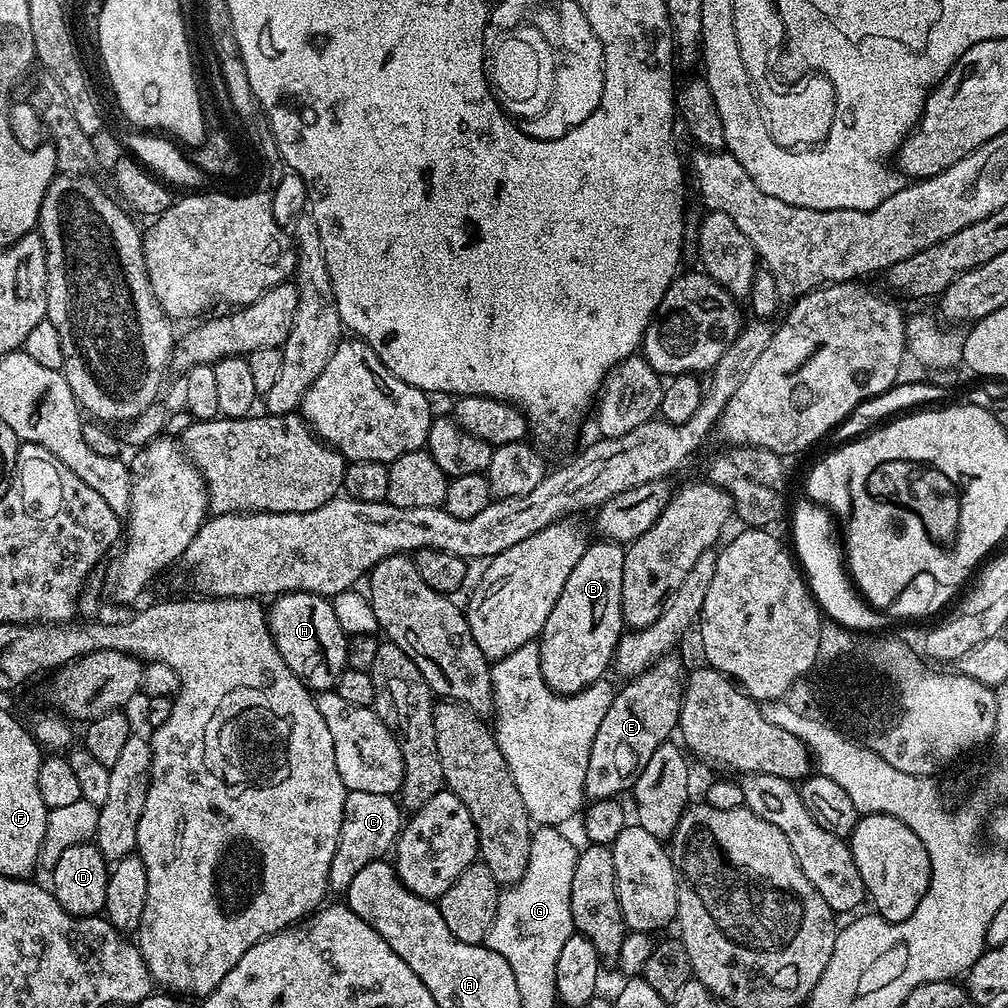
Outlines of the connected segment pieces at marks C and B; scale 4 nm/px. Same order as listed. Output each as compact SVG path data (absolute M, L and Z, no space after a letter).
M367 790L348 793L342 810L342 830L338 834L338 846L334 850L334 862L330 866L330 878L328 879L328 887L333 893L347 893L350 882L354 882L354 874L358 874L358 870L362 870L362 866L370 866L370 862L387 857L393 851L396 841L400 839L402 827L400 812L402 813L402 808L396 796L370 794Z
M603 538L589 543L578 566L570 570L562 594L538 643L541 654L542 678L553 691L562 695L574 695L590 686L609 671L616 654L616 643L625 631L622 614L622 566L625 545Z

